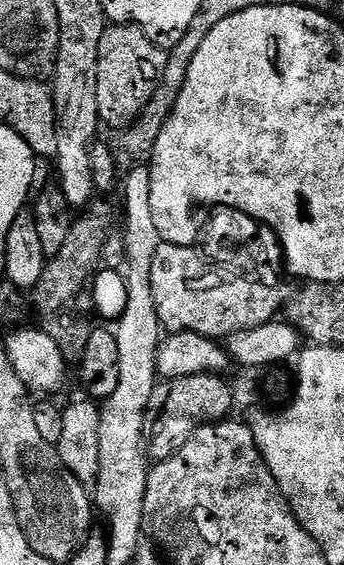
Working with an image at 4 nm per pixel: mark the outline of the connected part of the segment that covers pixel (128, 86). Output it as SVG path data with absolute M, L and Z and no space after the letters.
M130 24L108 25L101 36L101 48L97 60L97 112L100 123L104 127L112 126L115 130L123 130L126 126L134 127L149 100L159 91L166 67L167 54L164 47L151 43L139 27Z

